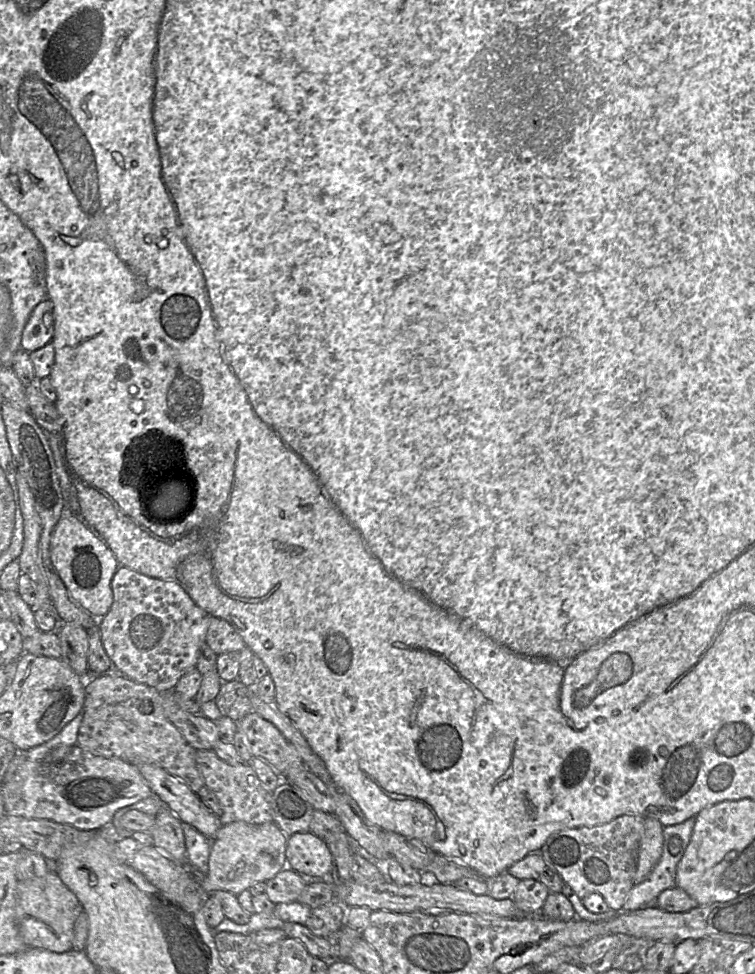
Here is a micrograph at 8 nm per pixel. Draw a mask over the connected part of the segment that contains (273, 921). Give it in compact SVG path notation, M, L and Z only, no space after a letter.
M299 902L280 903L275 905L272 913L251 914L246 924L237 924L230 919L224 918L224 920L212 930L213 934L225 931L249 936L251 933L263 929L282 929L284 922L305 925L310 911L310 907Z

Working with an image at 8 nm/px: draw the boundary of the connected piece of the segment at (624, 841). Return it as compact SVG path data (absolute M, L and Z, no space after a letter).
M625 814L596 826L567 828L551 834L540 848L547 865L561 876L563 881L581 899L592 893L600 894L610 909L624 912L622 907L630 890L635 885L638 849L644 833L644 819L641 816Z

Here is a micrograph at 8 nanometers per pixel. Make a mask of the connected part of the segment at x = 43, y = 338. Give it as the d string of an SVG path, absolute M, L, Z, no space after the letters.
M47 298L33 308L22 331L21 348L33 352L51 342L53 334L53 303Z

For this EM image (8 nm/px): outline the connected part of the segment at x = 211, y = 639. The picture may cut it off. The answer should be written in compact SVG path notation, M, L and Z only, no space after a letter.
M209 617L209 627L206 634L206 643L215 654L238 652L246 646L242 637L224 619Z

